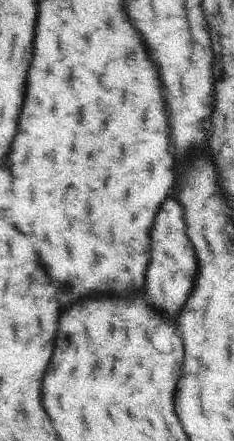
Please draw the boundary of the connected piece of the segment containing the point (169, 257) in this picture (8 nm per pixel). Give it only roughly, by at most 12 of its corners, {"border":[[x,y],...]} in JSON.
{"border":[[167,197],[151,229],[149,303],[175,317],[195,285],[183,209]]}

